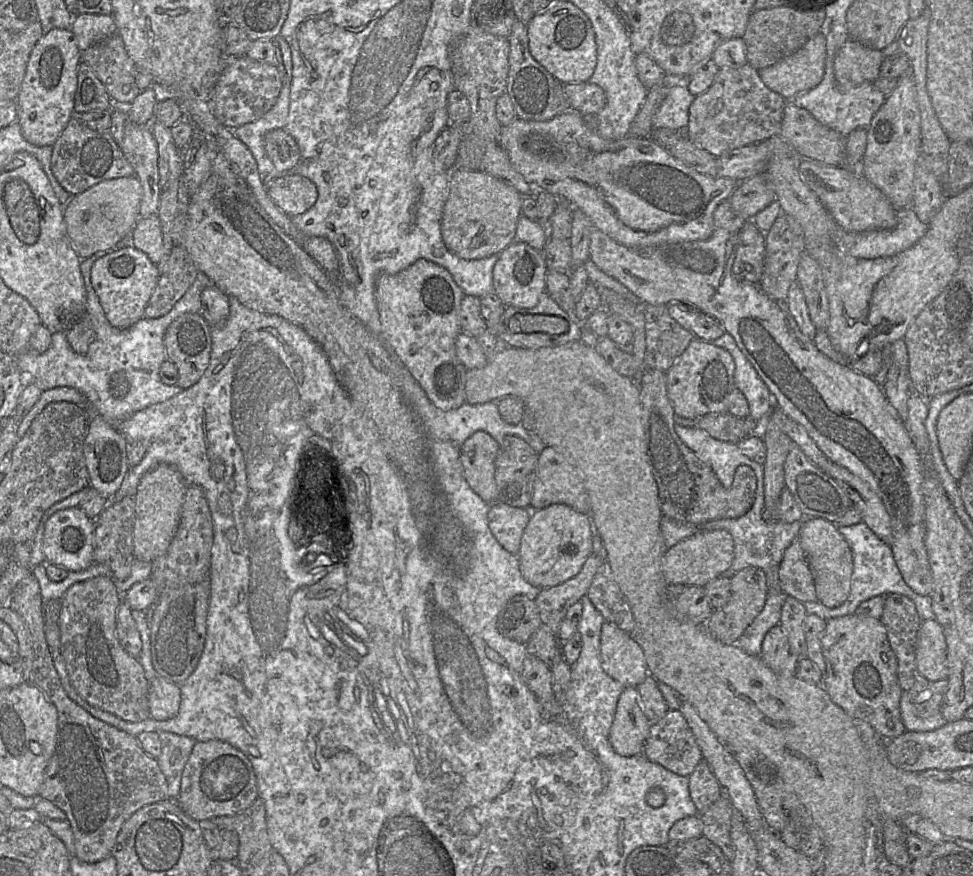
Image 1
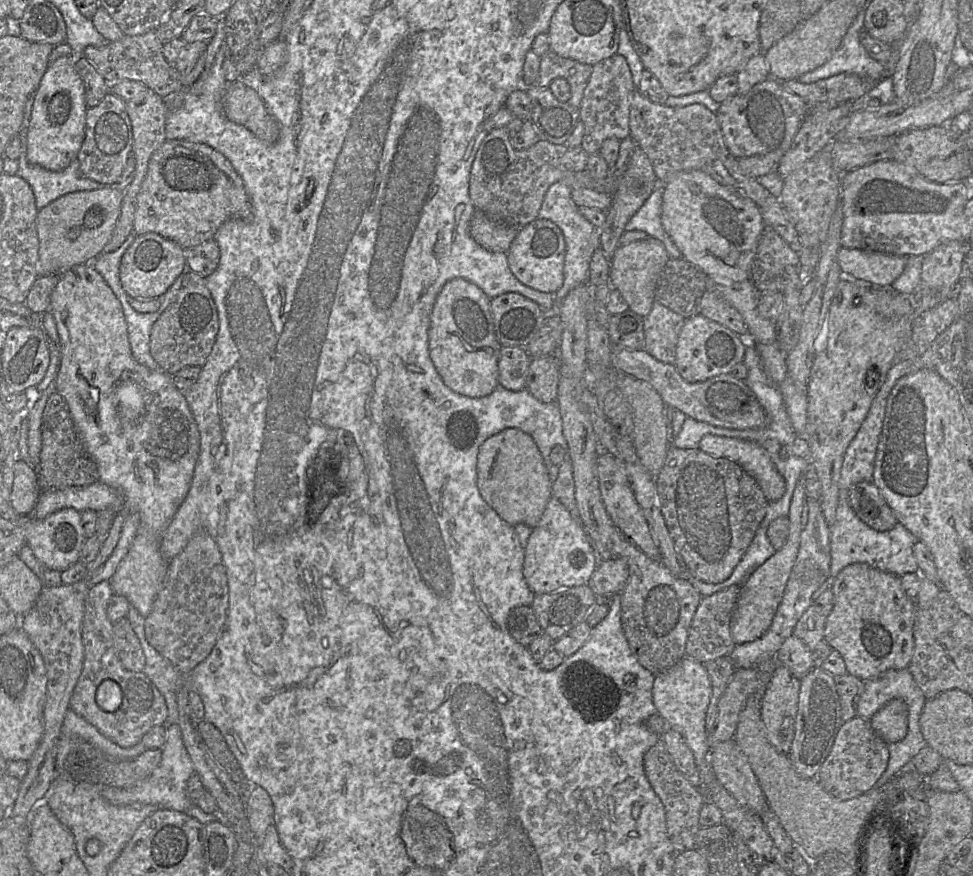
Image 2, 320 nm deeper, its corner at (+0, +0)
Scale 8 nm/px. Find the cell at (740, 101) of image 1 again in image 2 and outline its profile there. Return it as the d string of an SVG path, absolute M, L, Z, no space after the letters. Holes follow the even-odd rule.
M769 77L754 85L746 94L736 94L720 103L715 114L724 143L734 158L765 155L779 162L790 148L809 108L801 97L784 89L780 81Z

